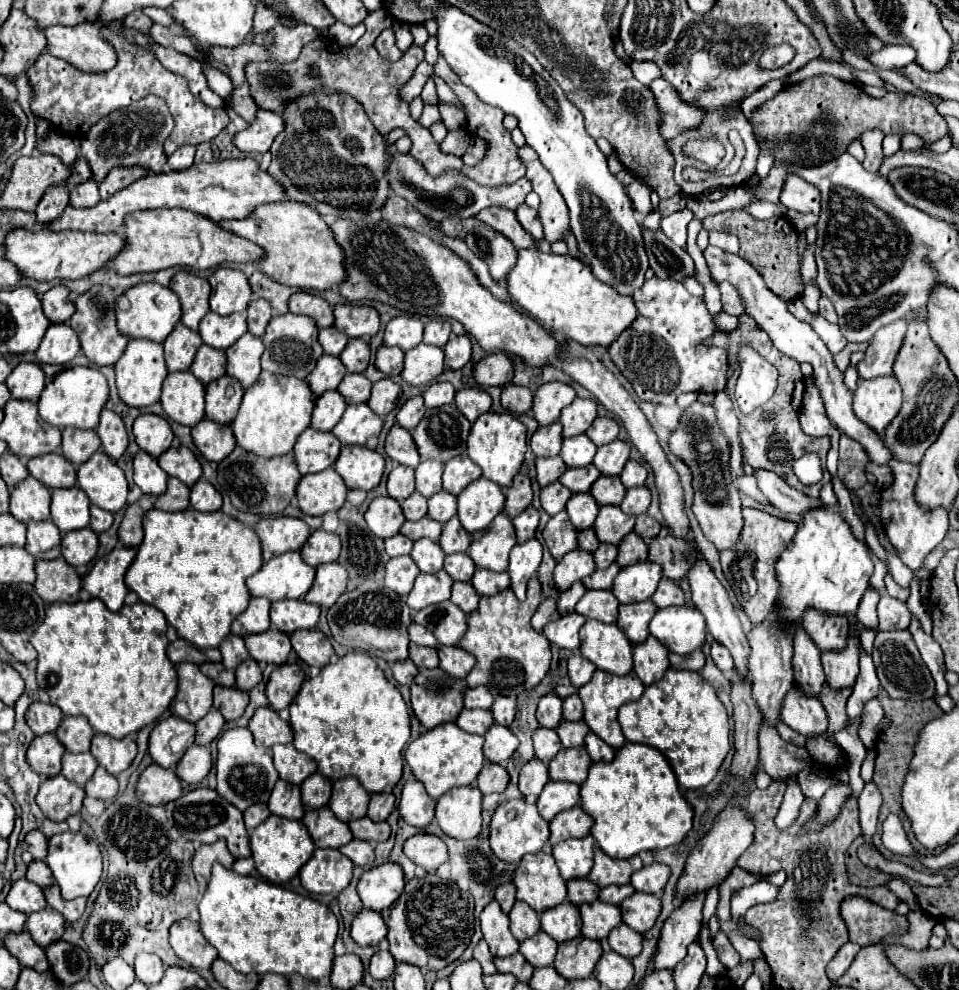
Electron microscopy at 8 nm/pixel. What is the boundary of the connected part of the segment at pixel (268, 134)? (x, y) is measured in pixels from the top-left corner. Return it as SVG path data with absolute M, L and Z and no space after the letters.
M256 111L256 119L234 137L234 145L246 153L266 153L276 139L276 135L284 131L284 119L272 111Z

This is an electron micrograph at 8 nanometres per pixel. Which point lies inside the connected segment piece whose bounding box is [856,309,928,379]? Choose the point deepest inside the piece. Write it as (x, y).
(880, 356)

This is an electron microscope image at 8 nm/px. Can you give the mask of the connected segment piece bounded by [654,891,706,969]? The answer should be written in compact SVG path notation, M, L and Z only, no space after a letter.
M698 891L696 895L682 901L680 907L672 911L662 927L662 937L658 951L654 955L656 969L674 969L678 961L686 957L686 949L692 941L698 939L702 927L702 907L706 893Z

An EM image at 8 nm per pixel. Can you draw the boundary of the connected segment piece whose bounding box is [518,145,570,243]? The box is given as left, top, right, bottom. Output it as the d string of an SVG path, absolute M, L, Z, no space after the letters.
M520 147L518 149L520 161L526 165L526 179L532 183L532 189L540 195L540 207L538 215L544 225L544 235L548 243L560 241L570 233L570 219L568 219L568 207L564 203L564 197L558 193L558 187L550 173L542 167L536 151L532 147Z

